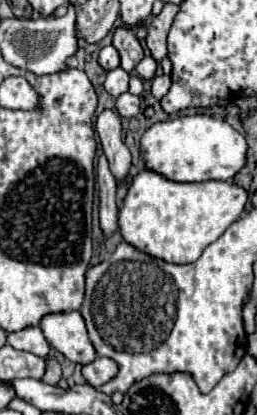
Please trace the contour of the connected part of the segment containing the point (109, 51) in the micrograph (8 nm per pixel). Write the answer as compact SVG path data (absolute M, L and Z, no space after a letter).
M104 46L100 50L100 56L98 56L98 64L108 72L108 70L114 70L120 66L120 56L118 56L118 50L114 46Z

